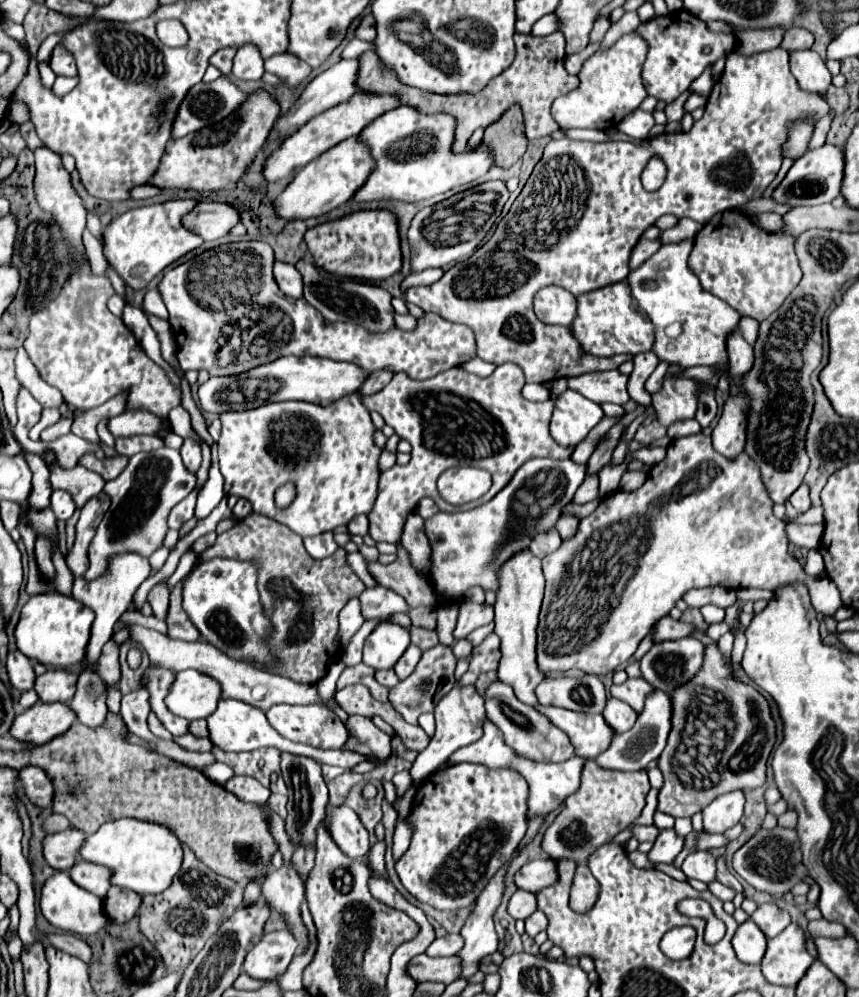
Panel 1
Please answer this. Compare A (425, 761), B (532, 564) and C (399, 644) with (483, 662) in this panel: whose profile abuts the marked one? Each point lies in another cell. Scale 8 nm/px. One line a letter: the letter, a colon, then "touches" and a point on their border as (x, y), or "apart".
A: touches (466, 683)
B: touches (499, 647)
C: apart

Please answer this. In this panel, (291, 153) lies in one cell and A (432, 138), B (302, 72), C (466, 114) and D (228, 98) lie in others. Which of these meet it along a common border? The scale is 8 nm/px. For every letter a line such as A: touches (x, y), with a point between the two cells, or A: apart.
A: touches (377, 116)
B: apart
C: touches (381, 94)
D: apart

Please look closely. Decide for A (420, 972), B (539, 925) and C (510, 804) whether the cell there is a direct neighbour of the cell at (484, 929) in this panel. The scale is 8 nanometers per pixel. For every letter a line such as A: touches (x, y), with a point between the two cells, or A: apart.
A: touches (460, 965)
B: apart
C: touches (491, 878)

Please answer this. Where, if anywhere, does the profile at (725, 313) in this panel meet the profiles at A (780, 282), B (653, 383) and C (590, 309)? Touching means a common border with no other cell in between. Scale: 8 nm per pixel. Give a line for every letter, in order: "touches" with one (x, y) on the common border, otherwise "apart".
A: touches (706, 288)
B: touches (664, 361)
C: touches (644, 312)

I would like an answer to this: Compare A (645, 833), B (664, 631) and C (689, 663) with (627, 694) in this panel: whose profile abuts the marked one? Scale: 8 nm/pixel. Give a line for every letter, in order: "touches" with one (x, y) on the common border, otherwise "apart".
A: apart
B: apart
C: touches (647, 681)

